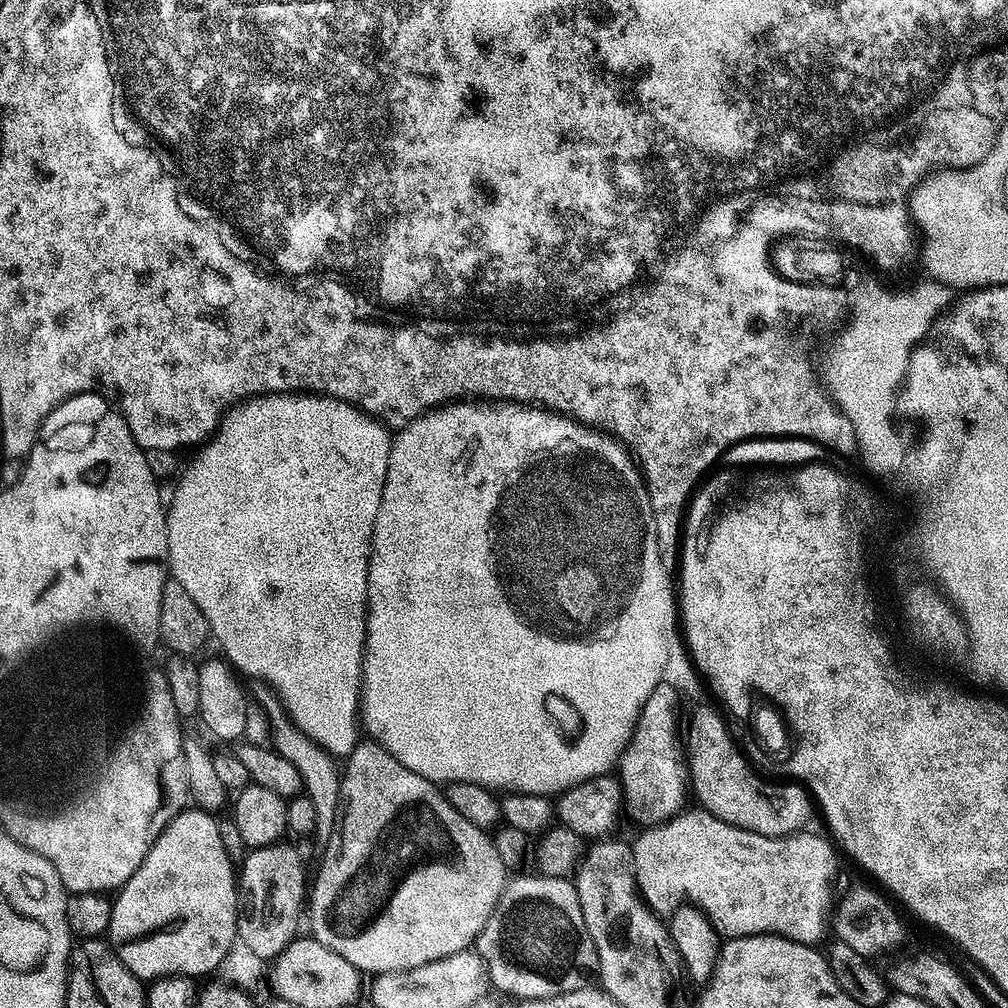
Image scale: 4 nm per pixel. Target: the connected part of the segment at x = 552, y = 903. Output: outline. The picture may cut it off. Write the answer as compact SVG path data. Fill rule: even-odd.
M500 896L502 902L510 902L514 908L502 908L502 930L500 930L500 956L520 972L534 974L552 982L552 990L558 994L566 994L564 989L564 948L572 948L572 936L576 936L576 928L572 928L572 916L556 904L556 900L548 900L548 896Z

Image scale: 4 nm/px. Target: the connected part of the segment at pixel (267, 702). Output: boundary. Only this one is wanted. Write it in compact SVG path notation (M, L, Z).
M252 680L250 692L255 703L257 700L264 707L265 714L268 715L268 724L272 727L271 747L275 748L278 754L282 754L282 758L287 758L293 766L297 767L298 774L304 783L303 791L310 798L310 802L314 802L314 810L318 813L315 839L327 842L336 828L336 817L340 810L340 777L342 772L337 761L322 746L315 744L313 740L296 728L292 720L289 719L288 713L284 711L284 706L276 693L263 680Z

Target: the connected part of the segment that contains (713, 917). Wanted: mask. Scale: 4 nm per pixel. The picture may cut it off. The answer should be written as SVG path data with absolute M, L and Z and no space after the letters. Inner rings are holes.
M695 810L696 812L681 811L670 820L664 821L663 824L654 824L643 829L644 832L637 840L631 841L632 845L632 865L636 871L636 884L640 888L640 894L644 901L653 912L661 917L671 917L677 908L681 907L688 901L695 904L717 928L728 938L739 938L741 936L758 936L761 934L775 934L784 936L787 940L796 940L799 944L819 945L819 940L823 938L824 931L829 931L830 917L834 912L834 900L832 902L832 883L836 880L836 871L840 868L840 860L836 857L837 849L834 847L833 841L827 835L815 836L809 830L801 830L791 836L763 836L762 834L754 834L750 830L742 830L733 824L722 822L716 816L711 816L709 812L703 810Z

